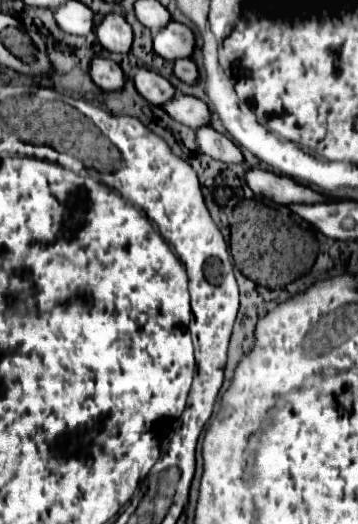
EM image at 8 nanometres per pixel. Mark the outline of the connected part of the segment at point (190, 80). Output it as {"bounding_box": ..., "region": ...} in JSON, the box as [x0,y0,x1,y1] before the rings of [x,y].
{"bounding_box":[175,58,199,84],"region":[[[183,58],[183,60],[175,60],[175,76],[185,82],[185,84],[195,84],[199,78],[199,70],[195,66],[195,62],[191,58]]]}

